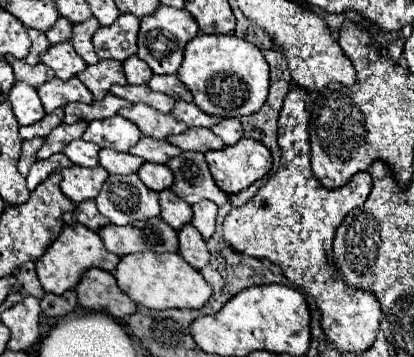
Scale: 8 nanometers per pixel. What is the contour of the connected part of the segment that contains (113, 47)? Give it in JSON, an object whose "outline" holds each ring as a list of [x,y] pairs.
{"outline":[[[120,14],[112,26],[98,28],[94,34],[94,50],[100,60],[114,58],[124,62],[132,54],[136,54],[136,34],[138,34],[140,18],[132,14]]]}

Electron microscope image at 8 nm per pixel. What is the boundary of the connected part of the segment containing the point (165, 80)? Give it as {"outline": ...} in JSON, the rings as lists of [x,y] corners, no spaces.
{"outline":[[[152,76],[148,86],[156,92],[162,92],[162,94],[168,94],[172,96],[174,100],[184,100],[184,102],[192,102],[192,94],[190,90],[178,80],[178,76]]]}

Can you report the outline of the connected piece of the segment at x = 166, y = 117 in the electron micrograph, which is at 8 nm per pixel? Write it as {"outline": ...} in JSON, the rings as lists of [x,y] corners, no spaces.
{"outline":[[[134,104],[130,108],[120,110],[118,114],[132,120],[144,136],[156,138],[156,140],[164,140],[170,134],[182,134],[188,130],[188,126],[184,126],[184,122],[172,118],[170,114],[156,112],[146,104]]]}

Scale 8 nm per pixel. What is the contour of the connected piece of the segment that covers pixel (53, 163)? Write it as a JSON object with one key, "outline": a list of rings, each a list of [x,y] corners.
{"outline":[[[54,154],[46,160],[36,160],[26,176],[26,182],[28,182],[28,190],[34,190],[40,182],[44,182],[52,172],[60,170],[60,168],[66,168],[66,166],[72,166],[72,162],[66,158],[66,154]]]}

